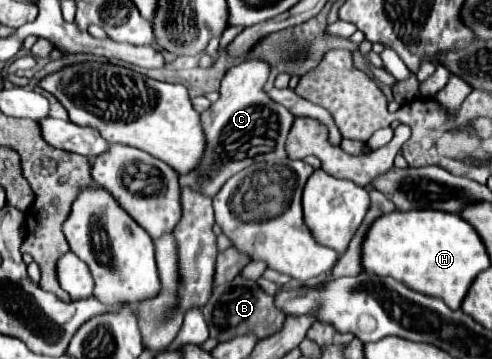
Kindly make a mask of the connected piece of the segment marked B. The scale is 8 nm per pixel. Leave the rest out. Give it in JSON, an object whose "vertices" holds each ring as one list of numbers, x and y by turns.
{"vertices":[[240,275,234,277,230,283,216,287,208,303,202,307,202,313,208,325,210,337,216,339,218,343,230,341,240,335,256,335,258,339,266,339,284,327,284,315,274,307,272,297,266,295,254,281,242,279]]}

